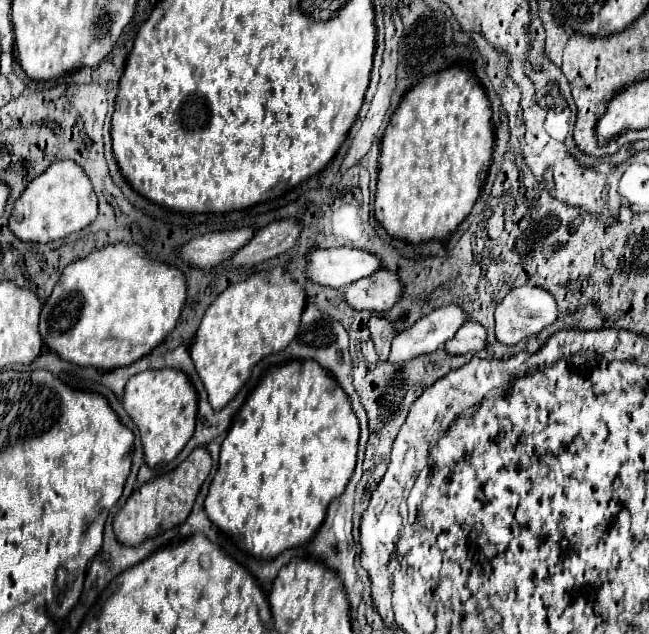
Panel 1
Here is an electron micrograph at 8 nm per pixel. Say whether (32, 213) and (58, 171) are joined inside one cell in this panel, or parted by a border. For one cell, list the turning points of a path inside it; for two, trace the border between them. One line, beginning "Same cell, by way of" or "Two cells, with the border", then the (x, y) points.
Same cell, by way of (54, 193)

